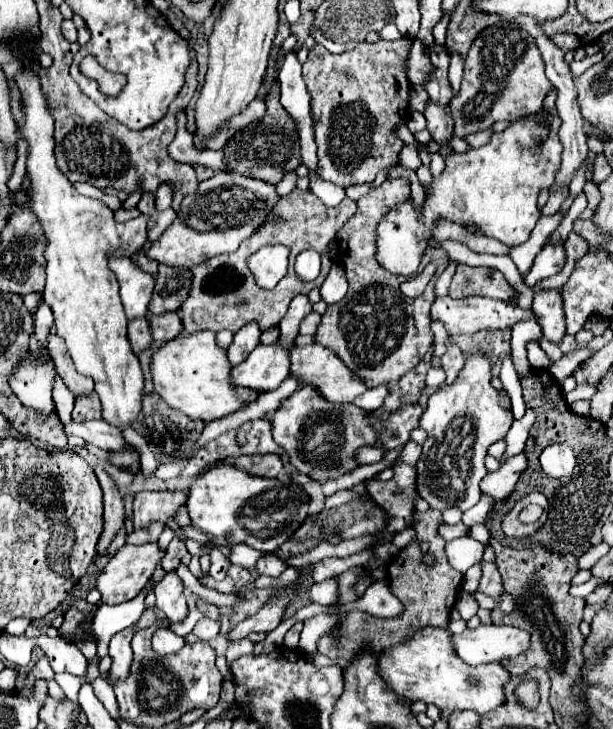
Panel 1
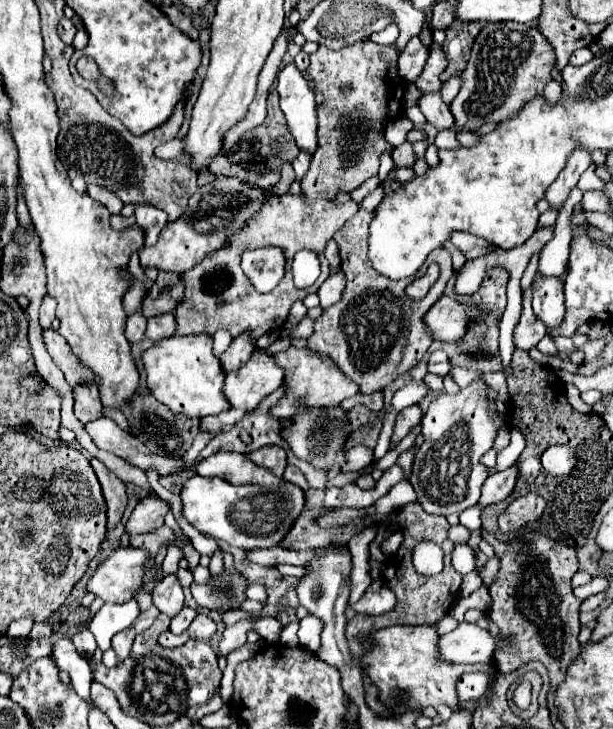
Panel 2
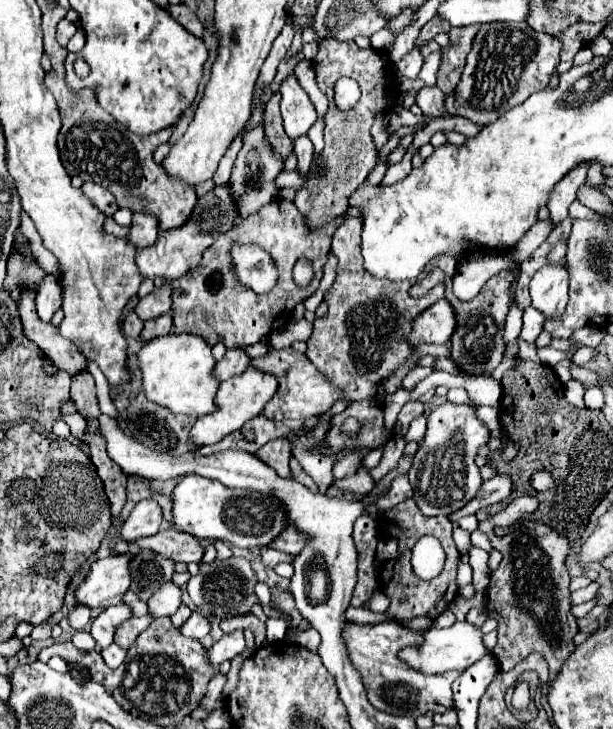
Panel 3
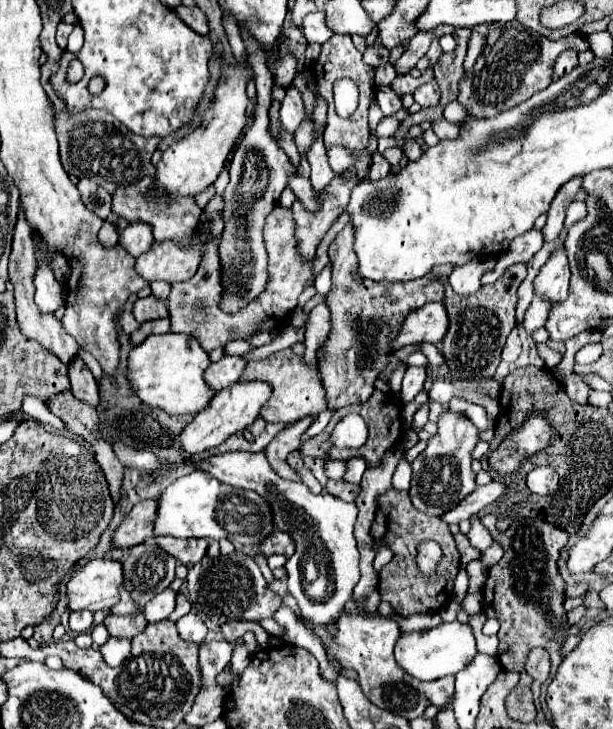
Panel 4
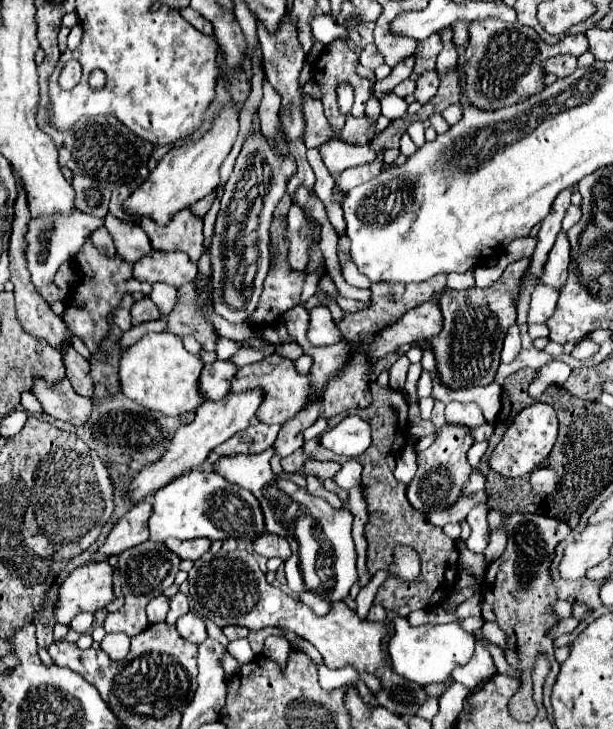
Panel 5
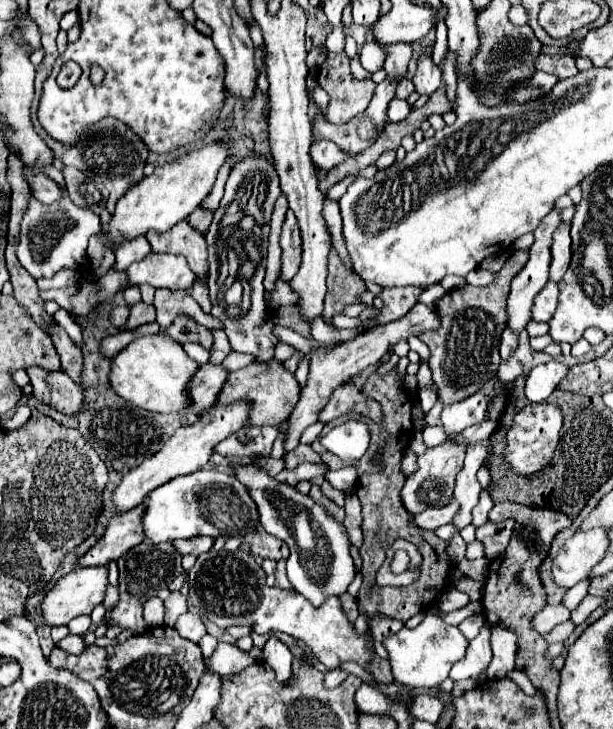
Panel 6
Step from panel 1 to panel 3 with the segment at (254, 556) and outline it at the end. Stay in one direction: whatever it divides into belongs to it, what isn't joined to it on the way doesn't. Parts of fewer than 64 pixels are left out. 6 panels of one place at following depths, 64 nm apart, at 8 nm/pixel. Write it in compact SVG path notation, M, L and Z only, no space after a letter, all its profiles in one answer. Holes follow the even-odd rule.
M262 548L262 560L264 560L264 564L266 566L270 566L270 568L274 568L276 564L280 564L280 562L292 562L294 560L294 556L292 554L284 554L284 552L278 552L278 550L270 550L270 548Z

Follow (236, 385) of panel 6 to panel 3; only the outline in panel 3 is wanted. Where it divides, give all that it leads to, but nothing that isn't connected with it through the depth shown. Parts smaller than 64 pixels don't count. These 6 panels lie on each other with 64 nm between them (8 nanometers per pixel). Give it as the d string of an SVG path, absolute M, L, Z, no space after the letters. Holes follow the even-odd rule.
M284 348L278 352L270 352L262 358L252 358L250 366L254 366L260 372L274 374L278 378L278 390L272 396L272 400L264 406L262 414L270 420L282 422L291 431L304 425L310 416L316 418L316 416L324 414L340 398L340 392L336 392L336 388L332 388L332 384L328 384L326 376L322 376L316 370L316 366L308 360L308 356L296 352L294 348Z

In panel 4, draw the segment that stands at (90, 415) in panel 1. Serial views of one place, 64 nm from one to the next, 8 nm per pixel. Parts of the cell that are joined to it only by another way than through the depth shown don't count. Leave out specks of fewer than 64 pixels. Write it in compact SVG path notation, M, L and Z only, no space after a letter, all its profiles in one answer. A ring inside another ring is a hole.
M76 356L70 364L68 364L68 376L70 376L70 390L78 400L88 402L90 406L98 406L98 386L96 380L92 376L92 372L88 370L88 366L82 362L80 356Z

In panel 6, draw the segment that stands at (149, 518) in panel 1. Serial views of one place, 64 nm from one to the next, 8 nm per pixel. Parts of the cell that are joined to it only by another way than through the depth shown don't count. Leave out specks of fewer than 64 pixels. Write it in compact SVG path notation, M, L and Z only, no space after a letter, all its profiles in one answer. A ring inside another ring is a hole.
M136 506L124 514L114 516L102 538L76 560L76 568L88 568L88 566L106 566L110 560L118 560L124 552L134 548L144 540L144 532L140 528L144 506Z

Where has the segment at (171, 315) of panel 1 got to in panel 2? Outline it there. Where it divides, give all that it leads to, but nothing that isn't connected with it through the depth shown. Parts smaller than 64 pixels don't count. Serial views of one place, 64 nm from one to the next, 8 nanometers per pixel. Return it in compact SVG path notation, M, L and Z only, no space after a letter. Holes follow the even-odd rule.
M160 314L160 316L152 318L152 320L148 320L146 338L158 342L158 340L162 340L162 338L166 338L166 336L172 336L172 334L176 332L174 328L176 328L174 316L172 316L172 314Z

